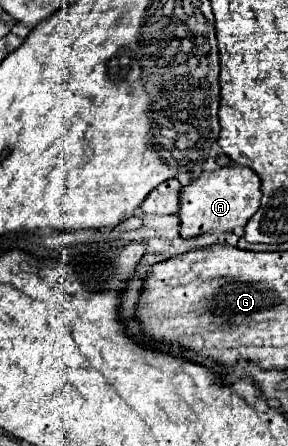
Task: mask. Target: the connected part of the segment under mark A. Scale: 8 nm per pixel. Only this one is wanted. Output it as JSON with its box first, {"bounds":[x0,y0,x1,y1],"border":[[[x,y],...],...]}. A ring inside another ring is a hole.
{"bounds":[179,166,261,238],"border":[[[221,166],[211,172],[201,172],[191,184],[181,188],[179,196],[179,218],[181,236],[195,238],[207,230],[233,230],[245,226],[247,220],[257,212],[261,200],[261,182],[251,168],[245,166]]]}

